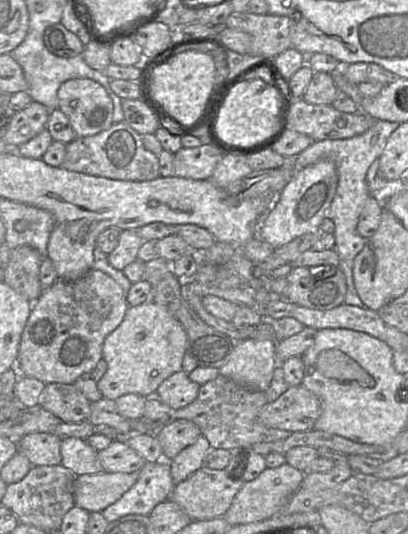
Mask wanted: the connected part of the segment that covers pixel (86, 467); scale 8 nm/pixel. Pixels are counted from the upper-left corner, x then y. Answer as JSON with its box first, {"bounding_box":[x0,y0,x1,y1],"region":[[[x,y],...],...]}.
{"bounding_box":[61,437,103,476],"region":[[[67,437],[61,440],[61,464],[75,476],[103,471],[97,451],[85,439]]]}

